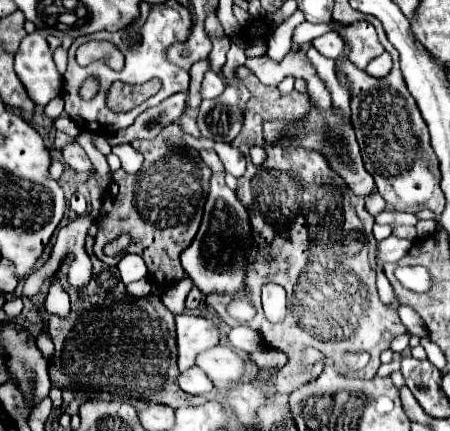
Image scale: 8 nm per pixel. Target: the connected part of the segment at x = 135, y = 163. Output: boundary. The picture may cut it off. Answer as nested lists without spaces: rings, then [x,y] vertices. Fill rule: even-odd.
[[[122,143],[122,145],[114,145],[112,153],[116,153],[122,161],[122,169],[126,173],[136,173],[142,167],[142,153],[138,153],[130,143]]]

